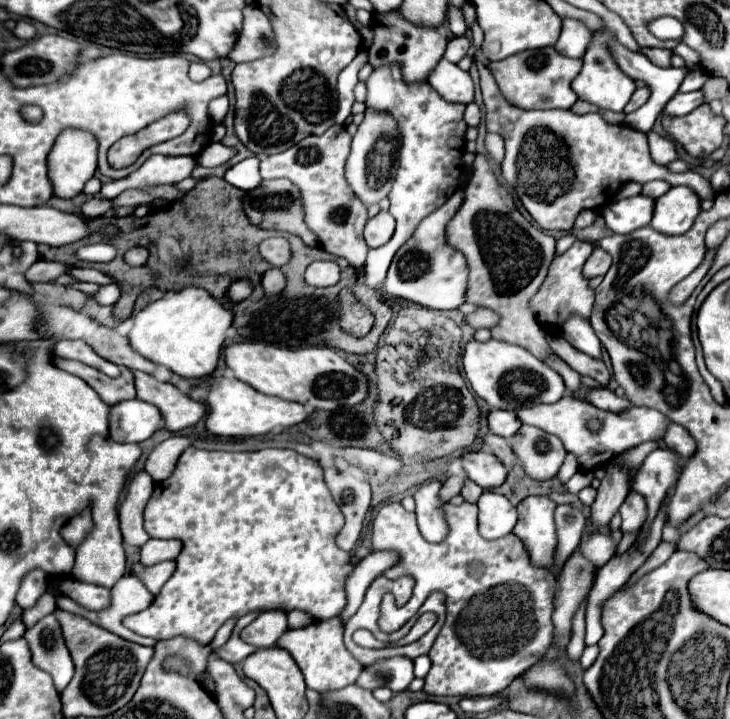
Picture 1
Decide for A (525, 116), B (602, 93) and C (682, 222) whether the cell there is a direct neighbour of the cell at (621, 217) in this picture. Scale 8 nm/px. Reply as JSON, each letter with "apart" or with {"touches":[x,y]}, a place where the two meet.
{"A":{"touches":[605,204]},"B":"apart","C":{"touches":[653,211]}}

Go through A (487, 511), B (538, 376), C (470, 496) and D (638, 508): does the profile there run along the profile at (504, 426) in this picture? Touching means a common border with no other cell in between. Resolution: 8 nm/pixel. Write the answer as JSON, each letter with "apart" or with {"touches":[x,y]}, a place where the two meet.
{"A":"apart","B":{"touches":[503,409]},"C":"apart","D":"apart"}

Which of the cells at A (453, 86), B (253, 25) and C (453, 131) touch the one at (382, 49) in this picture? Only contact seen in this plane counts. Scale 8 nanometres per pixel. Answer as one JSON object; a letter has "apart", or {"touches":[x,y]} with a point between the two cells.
{"A":{"touches":[433,68]},"B":"apart","C":{"touches":[401,72]}}

